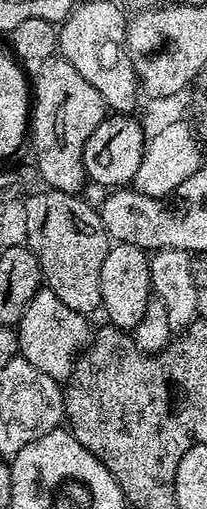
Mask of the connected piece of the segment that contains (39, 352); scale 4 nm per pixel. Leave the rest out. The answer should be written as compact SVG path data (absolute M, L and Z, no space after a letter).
M45 287L40 288L36 295L32 295L32 303L28 303L16 326L19 354L52 379L59 383L65 382L74 370L79 353L92 336L92 328L86 321L89 321L87 314L72 311L68 303L61 301L60 295Z

